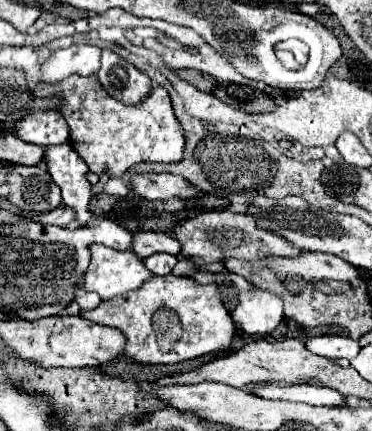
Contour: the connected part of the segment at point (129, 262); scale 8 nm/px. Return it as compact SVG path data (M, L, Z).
M93 243L89 247L91 263L85 273L85 291L95 291L103 301L139 289L153 277L133 251L117 251Z

